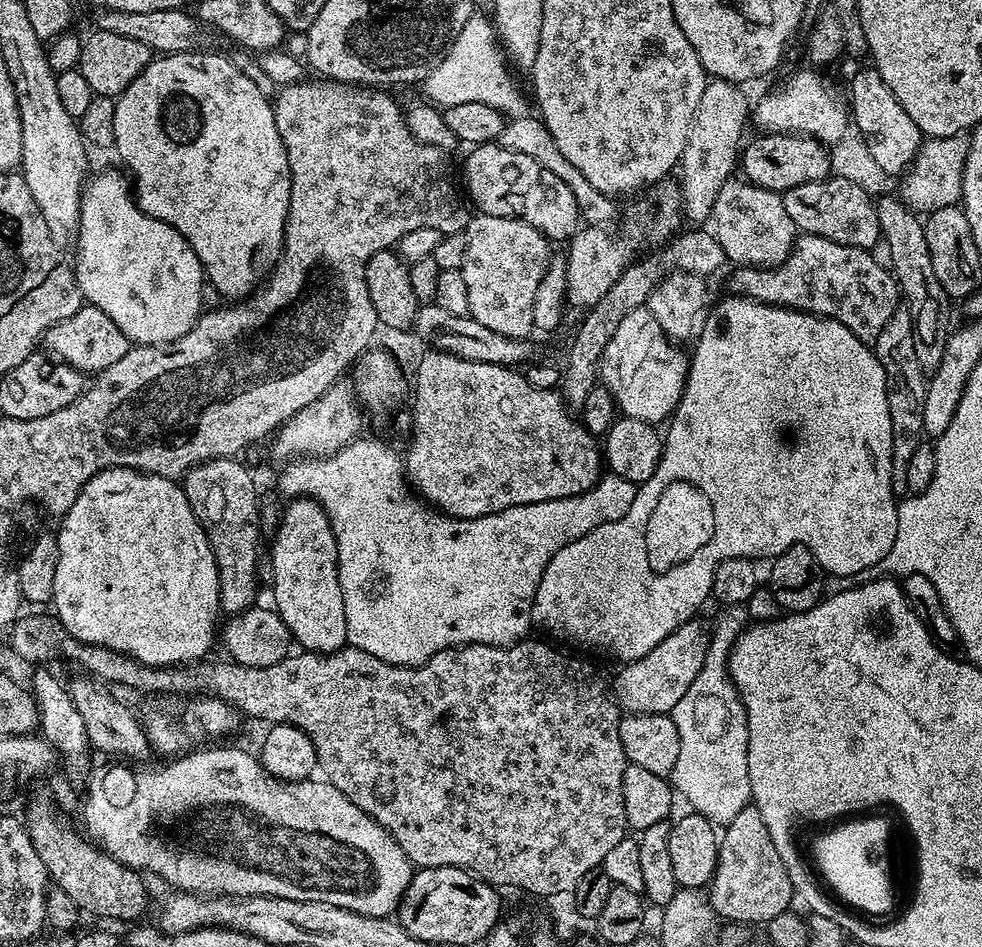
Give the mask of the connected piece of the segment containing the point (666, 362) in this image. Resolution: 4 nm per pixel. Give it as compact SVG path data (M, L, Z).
M646 306L630 310L602 351L599 383L610 390L624 416L653 426L663 425L675 412L688 380L690 356L680 348L669 340Z

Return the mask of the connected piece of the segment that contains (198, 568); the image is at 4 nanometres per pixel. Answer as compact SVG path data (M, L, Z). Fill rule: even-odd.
M107 468L102 470L96 476L92 476L88 482L82 486L82 490L78 494L78 498L74 498L74 504L70 506L70 510L59 521L60 532L55 533L58 542L58 570L54 573L54 594L52 595L51 607L54 609L54 615L60 621L60 625L74 638L78 638L83 644L93 644L94 646L102 646L109 648L115 652L121 652L127 656L133 656L138 662L149 664L152 668L167 668L169 666L179 666L181 664L190 664L200 662L205 659L204 656L208 652L208 647L212 644L212 631L217 631L218 620L216 624L216 616L221 615L220 610L220 591L218 590L218 570L214 562L214 554L210 550L210 542L204 533L204 527L198 522L198 518L194 518L194 510L190 510L190 502L186 502L186 494L183 487L175 480L167 480L165 476L149 476L146 472L139 472L133 468Z

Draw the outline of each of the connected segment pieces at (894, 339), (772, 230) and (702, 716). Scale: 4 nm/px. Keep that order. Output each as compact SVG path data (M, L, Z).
M906 306L898 308L890 321L883 327L874 345L874 351L887 378L887 405L890 406L891 420L891 488L898 498L906 496L907 463L911 455L924 440L923 406L926 395L926 374L918 364L914 338L916 331L913 316Z
M729 178L722 190L718 190L718 198L714 198L714 210L710 217L711 227L733 265L774 268L792 252L798 229L794 222L790 222L790 214L786 214L781 193L766 190L747 178L736 179Z
M724 610L710 632L706 662L698 670L698 678L690 682L690 690L682 694L678 706L671 710L674 726L678 726L678 762L670 777L675 791L684 795L691 811L705 816L717 826L726 826L752 798L748 773L748 723L746 710L738 690L728 673L728 659L741 625L736 625L735 611Z

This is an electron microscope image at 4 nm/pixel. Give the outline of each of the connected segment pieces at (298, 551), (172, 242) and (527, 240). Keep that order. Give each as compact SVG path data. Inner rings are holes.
M292 498L287 503L271 537L274 607L303 651L336 652L348 644L346 606L338 582L336 536L317 500Z
M123 171L120 172L98 173L93 180L91 177L85 183L84 191L80 193L80 227L76 229L76 238L74 241L74 249L76 248L76 260L74 259L76 285L80 288L81 297L87 303L94 305L98 310L106 313L110 318L110 322L114 322L114 326L118 326L118 330L122 330L122 334L126 334L126 338L133 345L165 344L174 338L182 338L182 334L189 332L194 326L194 322L202 314L200 299L204 296L204 288L206 289L204 267L200 264L198 254L194 254L190 242L186 242L186 238L182 238L182 234L178 234L178 230L174 230L174 226L170 226L158 218L150 218L137 206L129 181L126 179L125 173Z
M473 215L462 235L466 242L462 271L472 319L489 330L498 330L498 334L525 339L534 328L532 319L539 283L550 267L550 241L515 216Z

